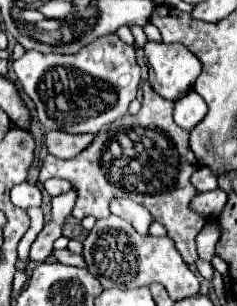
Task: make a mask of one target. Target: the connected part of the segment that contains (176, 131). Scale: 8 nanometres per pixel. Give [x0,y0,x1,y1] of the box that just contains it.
[39,81,207,265]

